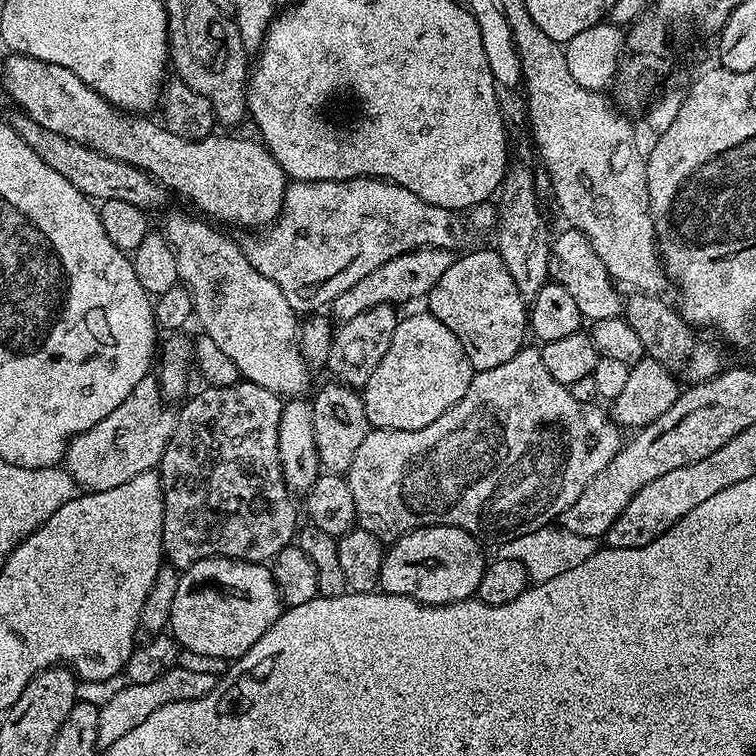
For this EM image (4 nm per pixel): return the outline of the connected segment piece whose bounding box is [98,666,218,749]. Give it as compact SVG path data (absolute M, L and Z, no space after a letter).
M177 666L166 674L162 674L162 678L154 678L154 682L146 682L145 684L127 683L124 689L119 690L118 694L110 699L110 702L99 707L99 747L106 749L114 746L114 742L118 742L118 738L125 736L129 730L134 730L134 726L146 722L146 718L150 718L150 714L154 714L154 710L162 710L162 706L166 706L170 702L197 700L206 694L210 694L210 690L214 690L217 679L214 674L198 674L195 670L186 670Z

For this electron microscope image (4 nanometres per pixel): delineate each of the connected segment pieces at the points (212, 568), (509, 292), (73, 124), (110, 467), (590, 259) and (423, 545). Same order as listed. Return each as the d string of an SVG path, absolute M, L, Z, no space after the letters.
M211 556L196 560L179 573L174 602L170 611L168 628L173 640L181 649L194 654L210 654L210 658L226 661L237 660L244 656L270 626L280 617L282 601L276 579L267 563L252 564L249 560L231 560L225 556Z
M488 248L460 254L465 256L457 255L450 270L446 270L442 278L438 278L438 286L434 286L434 290L426 297L427 311L439 318L456 335L458 342L462 342L466 358L476 372L494 370L494 366L510 362L510 358L514 358L514 354L518 354L521 348L525 347L524 332L526 336L530 328L530 312L526 307L526 297L520 293L518 286L514 286L514 278L510 278L510 270L506 270L506 262L502 262L499 252Z
M23 54L9 55L4 64L4 88L12 95L15 107L25 116L34 118L38 126L46 126L46 130L54 130L54 134L62 134L62 138L70 138L95 152L103 152L105 156L114 158L123 164L141 168L154 180L160 181L169 193L185 196L196 208L201 208L205 217L219 222L221 225L233 224L244 230L264 230L276 223L284 205L284 189L288 187L289 177L284 175L282 166L273 158L271 150L264 147L259 139L243 140L240 134L213 134L204 140L187 140L178 138L163 123L154 124L147 115L129 114L120 111L109 100L102 98L78 74L74 74L66 66L58 66L54 62L39 60Z
M155 379L138 382L130 398L126 398L118 410L102 418L102 422L82 435L68 441L66 471L81 489L89 493L114 490L114 486L122 486L138 478L138 474L146 474L159 465L178 419L175 411L164 408L160 393L162 388Z
M565 227L565 232L555 233L551 241L552 249L548 259L548 274L553 284L566 286L570 294L574 294L574 303L584 315L585 321L595 322L602 318L614 318L621 315L622 296L616 293L617 285L612 275L602 266L602 258L594 254L594 246L590 246L588 239L577 228Z
M430 526L407 532L385 551L380 575L380 588L395 596L409 596L423 604L453 604L476 596L482 582L486 557L480 549L481 541L466 530L454 526Z

